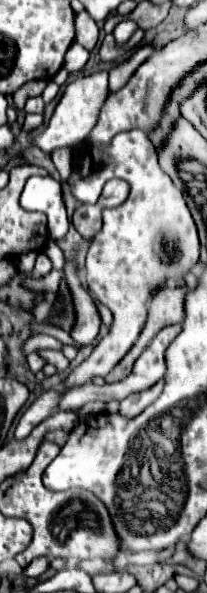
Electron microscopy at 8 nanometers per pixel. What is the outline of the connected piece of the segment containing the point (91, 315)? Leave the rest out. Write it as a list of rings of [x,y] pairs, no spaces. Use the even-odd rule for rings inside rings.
[[[66,260],[64,270],[66,270],[66,284],[68,284],[68,290],[72,294],[74,316],[76,316],[76,322],[74,322],[70,336],[78,346],[88,346],[98,336],[100,316],[98,316],[96,304],[94,304],[88,288],[78,278],[78,270],[76,270],[74,260]]]

